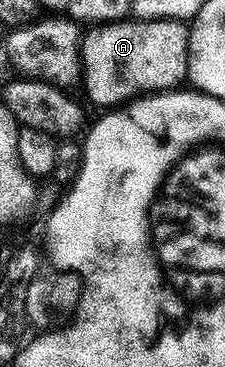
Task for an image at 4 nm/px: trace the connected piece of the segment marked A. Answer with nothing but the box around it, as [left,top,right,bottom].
[80,19,188,107]

